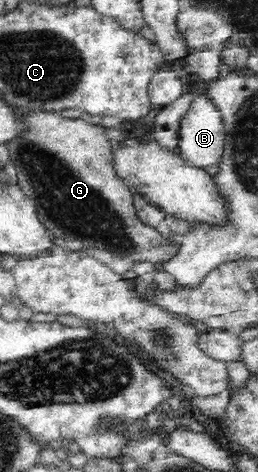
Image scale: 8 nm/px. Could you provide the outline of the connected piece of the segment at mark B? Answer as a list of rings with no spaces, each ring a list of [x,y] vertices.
[[[197,91],[179,128],[181,159],[195,168],[202,169],[218,164],[224,154],[225,138],[227,138],[227,131],[225,131],[221,111],[212,103],[208,95],[198,95]]]

